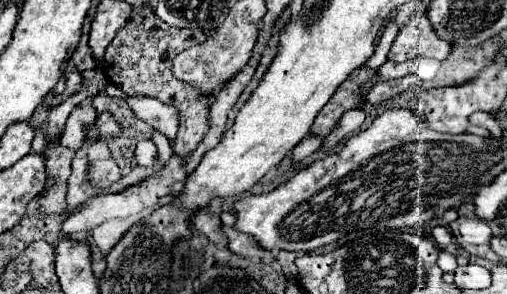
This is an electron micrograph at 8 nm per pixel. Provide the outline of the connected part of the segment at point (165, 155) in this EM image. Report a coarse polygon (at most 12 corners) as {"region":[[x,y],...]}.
{"region":[[155,133],[159,159],[167,162],[173,155],[171,143],[161,133]]}

